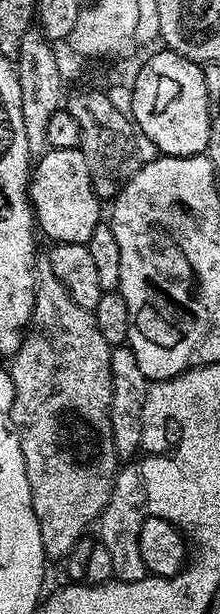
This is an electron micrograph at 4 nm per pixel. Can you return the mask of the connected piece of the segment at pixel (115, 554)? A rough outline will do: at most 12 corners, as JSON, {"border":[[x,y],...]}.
{"border":[[122,464],[99,518],[116,580],[147,576],[140,468]]}

